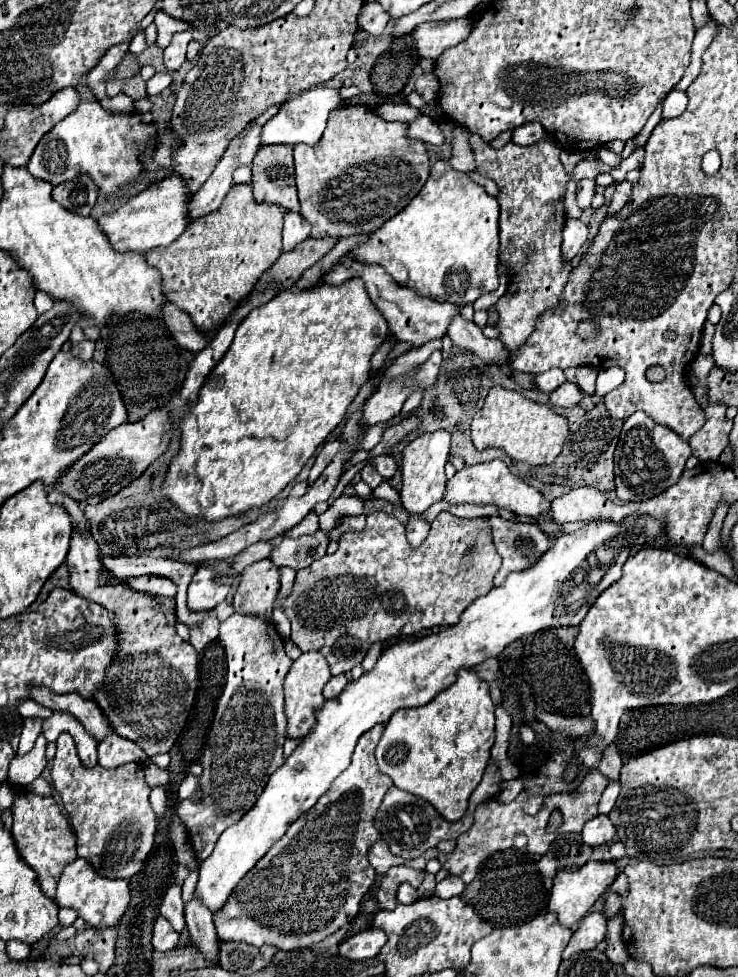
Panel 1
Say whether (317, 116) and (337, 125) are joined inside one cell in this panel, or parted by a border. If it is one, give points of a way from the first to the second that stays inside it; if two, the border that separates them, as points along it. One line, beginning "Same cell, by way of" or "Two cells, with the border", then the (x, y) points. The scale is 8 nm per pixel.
Two cells, with the border (293, 146), (299, 143), (310, 146), (316, 145), (323, 136), (329, 115), (335, 109), (340, 109), (346, 105)

